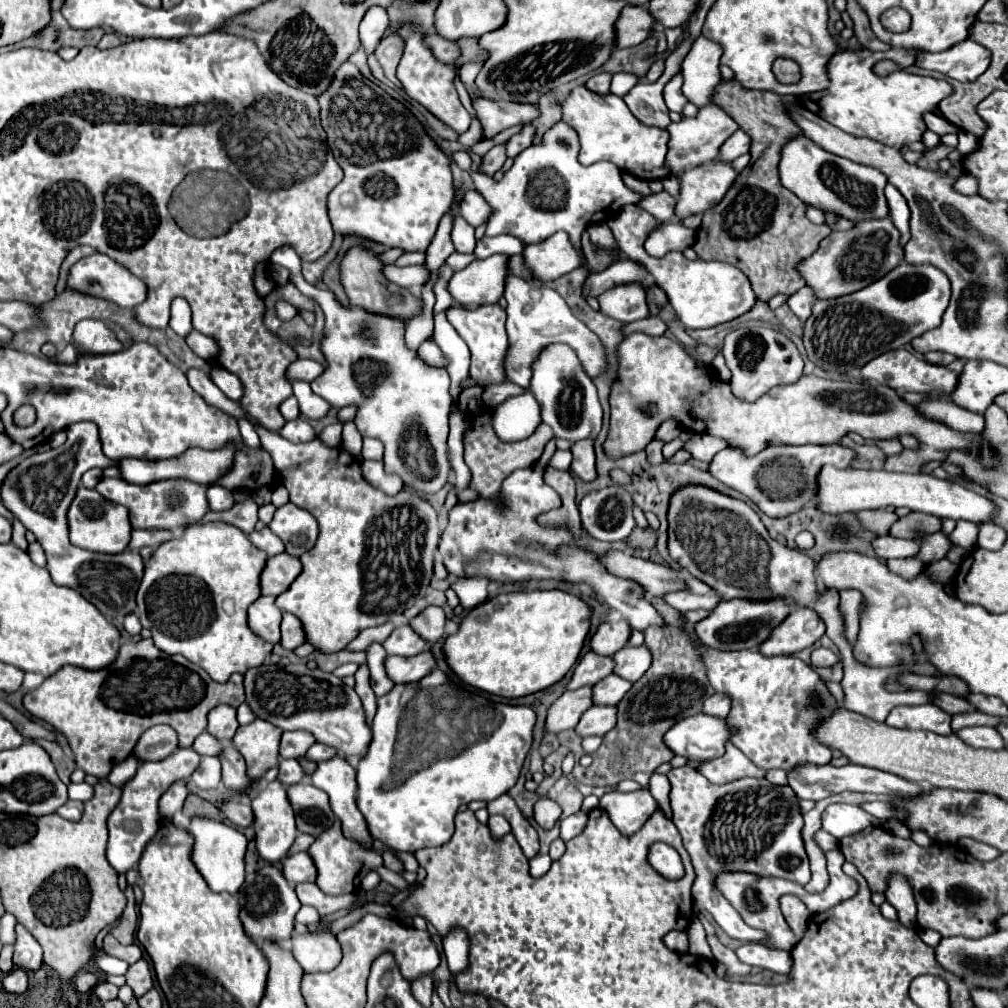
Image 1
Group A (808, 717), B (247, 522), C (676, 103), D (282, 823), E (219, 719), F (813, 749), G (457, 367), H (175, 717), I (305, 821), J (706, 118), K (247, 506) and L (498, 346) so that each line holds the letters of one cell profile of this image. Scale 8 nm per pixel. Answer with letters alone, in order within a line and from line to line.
A F
B K
C
D
E
G
H
I
J
L

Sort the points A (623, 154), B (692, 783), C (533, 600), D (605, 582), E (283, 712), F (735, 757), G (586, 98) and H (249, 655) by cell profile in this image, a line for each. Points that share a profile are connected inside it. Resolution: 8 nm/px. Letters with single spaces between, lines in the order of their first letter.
A G
B
C
D
E
F
H

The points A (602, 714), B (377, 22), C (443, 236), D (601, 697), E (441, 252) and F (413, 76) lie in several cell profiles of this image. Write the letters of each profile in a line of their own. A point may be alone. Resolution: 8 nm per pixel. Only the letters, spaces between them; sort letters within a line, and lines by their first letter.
A
B
C E
D
F

